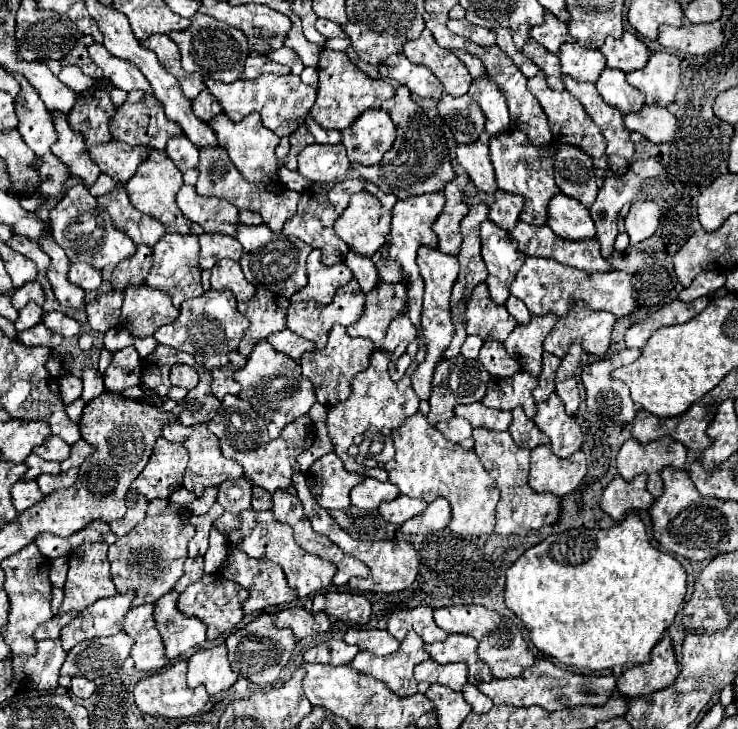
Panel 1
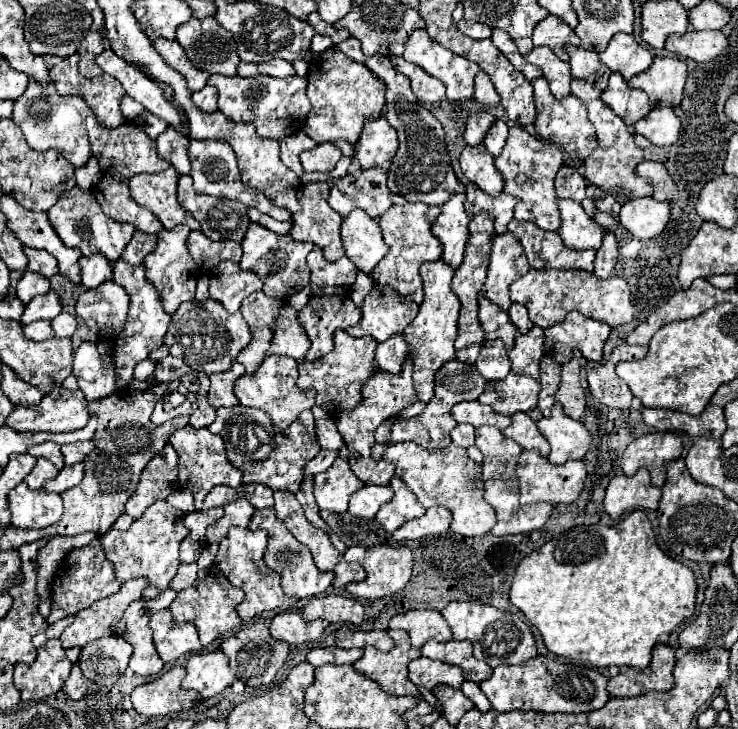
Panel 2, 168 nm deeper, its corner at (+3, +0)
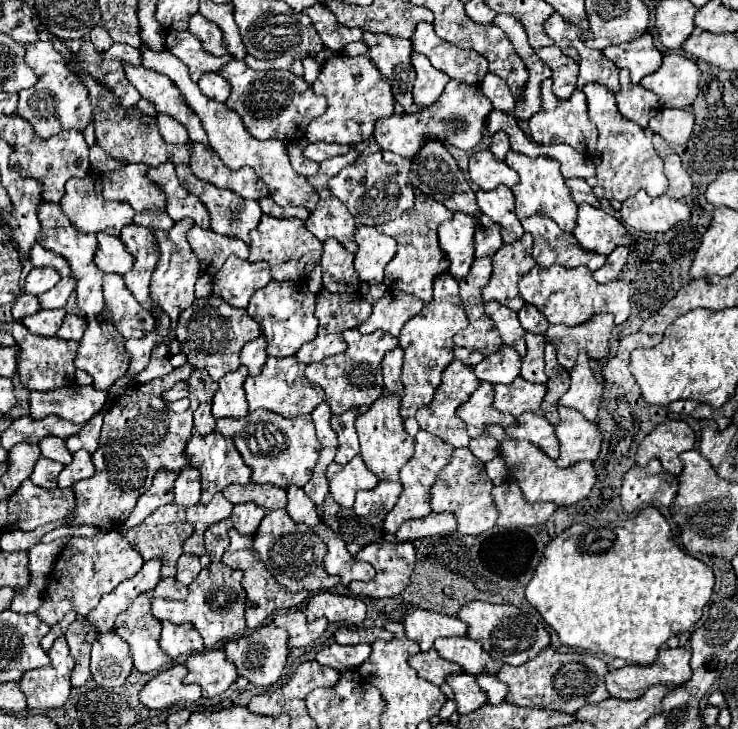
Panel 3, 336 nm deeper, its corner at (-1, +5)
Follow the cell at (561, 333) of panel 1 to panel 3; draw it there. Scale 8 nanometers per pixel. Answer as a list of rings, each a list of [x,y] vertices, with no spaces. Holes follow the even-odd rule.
[[[600,314],[576,328],[568,328],[564,324],[548,326],[546,338],[556,346],[558,360],[576,358],[580,350],[586,350],[592,360],[602,360],[608,356],[608,338],[612,326],[612,316]]]

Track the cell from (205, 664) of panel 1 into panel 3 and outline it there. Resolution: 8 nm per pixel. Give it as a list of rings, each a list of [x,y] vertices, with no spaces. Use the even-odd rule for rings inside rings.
[[[204,650],[204,652],[196,652],[196,654],[188,656],[186,668],[188,668],[188,676],[184,678],[184,684],[198,684],[198,686],[202,686],[202,690],[204,690],[208,696],[218,696],[218,694],[222,694],[222,692],[238,678],[236,666],[232,666],[232,664],[226,660],[224,650]]]

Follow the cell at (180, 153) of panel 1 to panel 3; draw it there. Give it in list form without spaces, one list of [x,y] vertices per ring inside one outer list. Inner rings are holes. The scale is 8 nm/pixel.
[[[158,114],[156,120],[158,120],[160,134],[166,142],[172,142],[172,144],[186,144],[188,142],[188,132],[180,122],[176,122],[174,118],[170,118],[166,114]]]

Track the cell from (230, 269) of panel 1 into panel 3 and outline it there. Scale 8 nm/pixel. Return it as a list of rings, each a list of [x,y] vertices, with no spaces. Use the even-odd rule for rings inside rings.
[[[230,256],[212,280],[214,294],[224,298],[234,308],[246,308],[252,294],[272,280],[270,268],[264,262],[248,262]]]

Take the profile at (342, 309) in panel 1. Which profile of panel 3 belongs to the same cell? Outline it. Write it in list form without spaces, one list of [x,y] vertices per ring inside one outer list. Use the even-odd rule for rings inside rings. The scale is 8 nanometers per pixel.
[[[322,288],[316,296],[316,318],[320,322],[318,326],[318,336],[304,344],[298,352],[296,352],[296,358],[304,364],[312,364],[312,362],[320,362],[328,356],[334,356],[334,354],[342,354],[348,344],[346,340],[342,338],[342,332],[348,330],[348,328],[358,328],[364,320],[368,320],[368,316],[372,314],[372,304],[368,300],[364,300],[360,294],[332,294],[328,292],[326,288]]]

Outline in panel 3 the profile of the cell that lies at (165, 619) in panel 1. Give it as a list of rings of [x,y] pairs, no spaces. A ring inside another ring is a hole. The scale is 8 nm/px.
[[[168,620],[162,622],[160,648],[170,658],[178,658],[182,654],[204,650],[200,634],[196,632],[196,628],[192,628],[192,624],[172,624]]]

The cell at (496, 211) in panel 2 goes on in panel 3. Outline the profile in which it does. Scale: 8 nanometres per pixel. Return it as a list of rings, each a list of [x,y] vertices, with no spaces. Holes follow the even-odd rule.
[[[500,186],[490,192],[478,190],[478,206],[488,218],[502,226],[502,238],[506,244],[512,244],[524,234],[524,228],[514,214],[514,194],[510,188]]]

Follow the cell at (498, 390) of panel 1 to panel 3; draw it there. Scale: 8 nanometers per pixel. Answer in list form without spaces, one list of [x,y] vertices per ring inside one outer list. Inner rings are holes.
[[[516,378],[512,384],[496,384],[494,386],[494,408],[500,412],[510,412],[512,416],[520,416],[522,412],[532,412],[544,416],[540,404],[546,394],[544,384],[530,384],[524,378]]]

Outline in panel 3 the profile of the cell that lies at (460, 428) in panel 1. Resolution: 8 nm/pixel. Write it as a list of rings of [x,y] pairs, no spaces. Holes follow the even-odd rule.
[[[480,436],[480,438],[474,438],[468,446],[472,450],[472,454],[480,460],[480,462],[488,462],[492,458],[498,456],[498,448],[500,448],[500,442],[498,440],[492,440],[492,436]]]

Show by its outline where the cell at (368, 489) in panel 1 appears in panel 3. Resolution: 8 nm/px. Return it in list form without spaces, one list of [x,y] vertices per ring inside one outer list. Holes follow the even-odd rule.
[[[378,482],[376,488],[360,490],[356,494],[354,512],[358,516],[366,518],[372,526],[376,526],[394,508],[394,504],[398,502],[400,492],[402,492],[400,482]]]

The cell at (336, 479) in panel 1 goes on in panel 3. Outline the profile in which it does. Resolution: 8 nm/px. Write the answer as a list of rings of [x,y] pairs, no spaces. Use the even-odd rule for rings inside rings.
[[[360,456],[352,458],[344,466],[332,462],[328,466],[326,476],[330,480],[330,494],[344,508],[352,508],[358,490],[370,490],[378,484],[378,476],[372,470],[368,470]]]

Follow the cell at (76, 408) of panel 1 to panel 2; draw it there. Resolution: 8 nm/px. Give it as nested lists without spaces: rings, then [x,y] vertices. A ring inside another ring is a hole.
[[[56,387],[44,395],[38,407],[14,407],[5,424],[28,433],[64,433],[80,429],[88,423],[86,399],[80,391]]]

